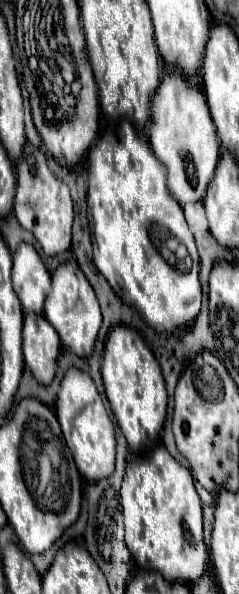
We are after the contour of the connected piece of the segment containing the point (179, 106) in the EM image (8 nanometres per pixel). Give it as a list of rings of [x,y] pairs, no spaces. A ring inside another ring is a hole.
[[[167,71],[151,99],[151,117],[153,117],[153,127],[149,131],[149,145],[153,147],[155,157],[169,171],[167,181],[171,195],[179,201],[179,205],[201,201],[205,197],[209,181],[215,175],[215,167],[219,161],[217,129],[211,119],[203,89],[191,83],[185,75],[177,73],[177,77],[171,77],[171,73]],[[185,155],[191,157],[195,165],[195,183],[191,183],[185,173]]]

